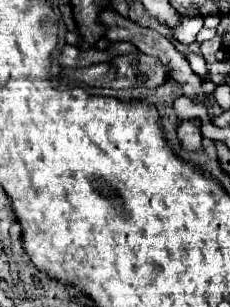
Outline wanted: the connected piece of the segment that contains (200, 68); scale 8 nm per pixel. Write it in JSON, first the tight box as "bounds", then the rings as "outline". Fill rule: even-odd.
{"bounds":[188,55,208,79],"outline":[[[188,55],[188,61],[190,61],[192,71],[194,71],[196,75],[200,75],[202,79],[208,79],[208,77],[206,77],[206,75],[208,75],[208,71],[206,71],[206,61],[204,61],[200,55]]]}

